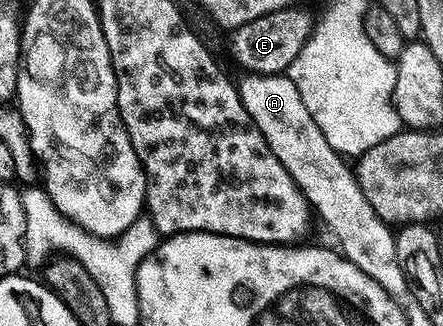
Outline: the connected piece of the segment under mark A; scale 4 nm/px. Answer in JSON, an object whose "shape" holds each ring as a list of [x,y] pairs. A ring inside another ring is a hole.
{"shape":[[[244,73],[241,76],[238,90],[246,113],[250,113],[262,137],[266,137],[266,145],[270,145],[274,157],[278,157],[286,173],[294,177],[298,189],[308,199],[309,208],[315,214],[317,211],[321,221],[332,230],[340,254],[358,265],[366,277],[378,281],[380,290],[395,306],[404,309],[408,303],[418,303],[418,297],[412,299],[414,293],[404,276],[404,264],[398,261],[393,228],[381,221],[370,201],[366,201],[366,193],[362,193],[358,185],[355,170],[351,166],[347,167],[345,157],[330,147],[306,109],[294,82],[286,73]]]}

